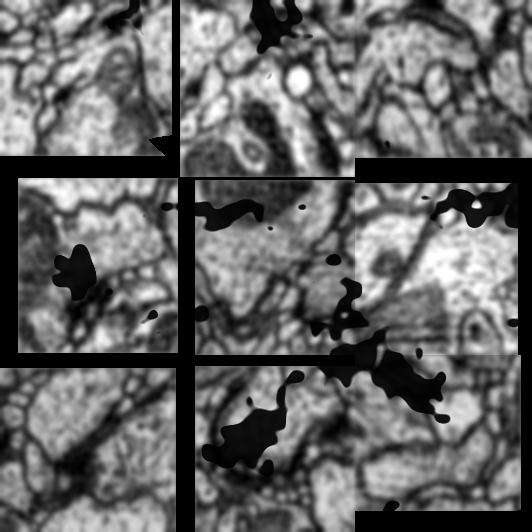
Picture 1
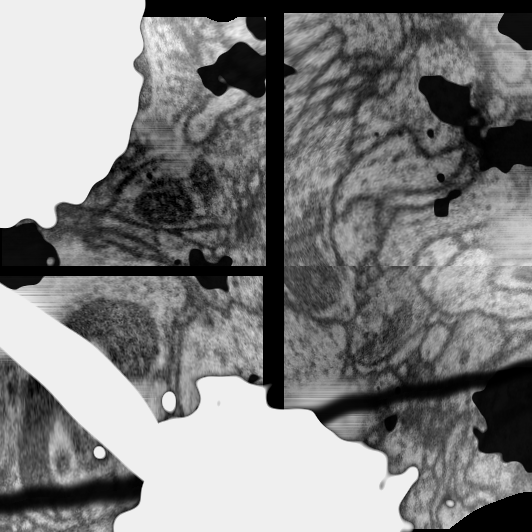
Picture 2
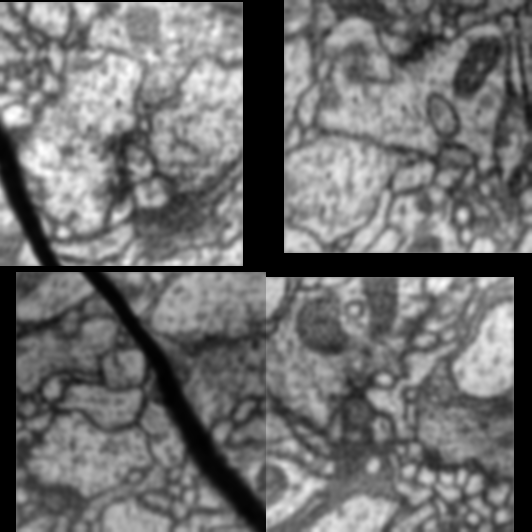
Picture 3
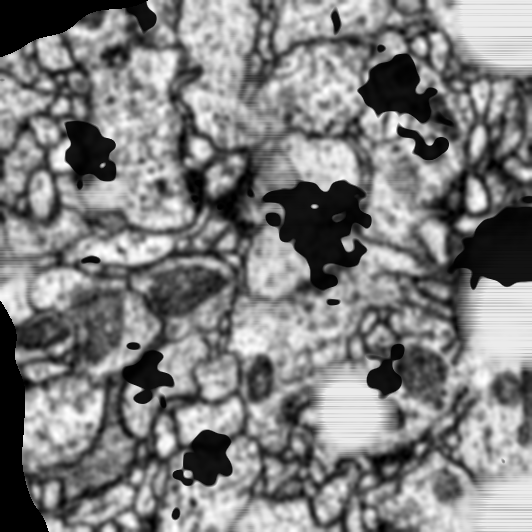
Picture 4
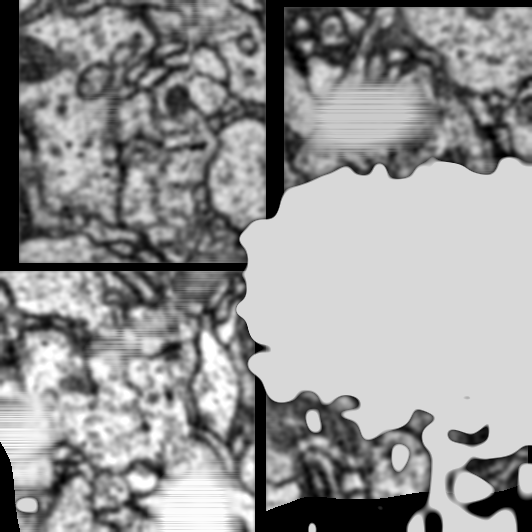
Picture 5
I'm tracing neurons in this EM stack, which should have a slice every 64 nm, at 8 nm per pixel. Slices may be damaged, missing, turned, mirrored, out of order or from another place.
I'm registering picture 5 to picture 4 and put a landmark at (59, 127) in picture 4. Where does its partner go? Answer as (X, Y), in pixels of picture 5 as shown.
(110, 477)

